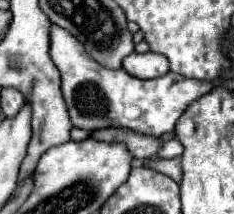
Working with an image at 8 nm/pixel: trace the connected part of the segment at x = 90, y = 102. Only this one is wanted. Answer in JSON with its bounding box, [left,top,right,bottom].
[51,25,213,137]

